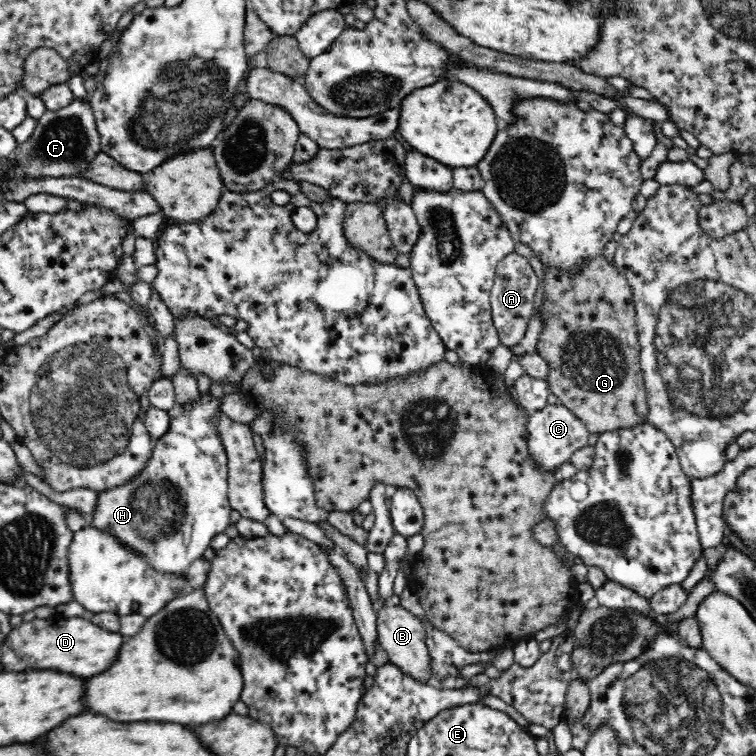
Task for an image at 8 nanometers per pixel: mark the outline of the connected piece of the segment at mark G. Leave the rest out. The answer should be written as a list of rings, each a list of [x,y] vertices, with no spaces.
[[[590,256],[591,260],[586,260],[586,263],[579,269],[579,272],[572,277],[566,271],[560,269],[546,269],[544,267],[544,293],[542,306],[542,321],[544,321],[544,333],[540,336],[537,353],[548,361],[548,376],[546,382],[548,384],[549,392],[554,393],[564,407],[569,408],[581,421],[586,425],[590,433],[600,434],[601,432],[613,431],[619,428],[632,428],[645,422],[645,414],[648,410],[648,399],[645,382],[643,381],[643,374],[641,364],[639,363],[640,344],[638,343],[638,330],[636,328],[636,311],[633,301],[633,292],[628,285],[628,279],[624,277],[615,265],[610,265],[606,262],[603,256]]]

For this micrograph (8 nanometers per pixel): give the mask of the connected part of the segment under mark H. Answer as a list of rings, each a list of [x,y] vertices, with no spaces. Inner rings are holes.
[[[212,382],[210,385],[210,395],[206,398],[198,398],[196,402],[192,402],[192,406],[181,406],[180,413],[175,418],[170,418],[170,428],[164,436],[155,439],[155,447],[147,460],[145,467],[137,474],[137,476],[131,479],[128,483],[122,486],[112,487],[111,489],[98,492],[96,508],[92,518],[87,521],[87,526],[90,528],[97,528],[102,532],[106,532],[110,536],[113,536],[118,542],[121,542],[126,548],[129,548],[132,552],[136,554],[141,554],[149,566],[157,572],[165,572],[166,574],[175,574],[176,576],[185,576],[186,570],[194,560],[197,558],[202,558],[206,548],[210,548],[210,542],[216,534],[222,534],[229,527],[230,524],[230,512],[232,512],[232,507],[230,506],[228,500],[228,469],[227,469],[227,452],[225,451],[222,441],[217,435],[217,430],[215,430],[215,422],[217,421],[217,416],[221,409],[225,409],[229,406],[235,405],[235,401],[240,397],[240,387],[235,386],[235,384],[224,384],[223,382]]]

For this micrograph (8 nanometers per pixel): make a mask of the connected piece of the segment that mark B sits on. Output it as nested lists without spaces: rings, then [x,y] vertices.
[[[399,605],[384,606],[377,612],[377,638],[382,648],[387,652],[389,662],[396,665],[404,674],[414,681],[426,683],[432,676],[432,658],[426,644],[425,624],[409,610]]]

